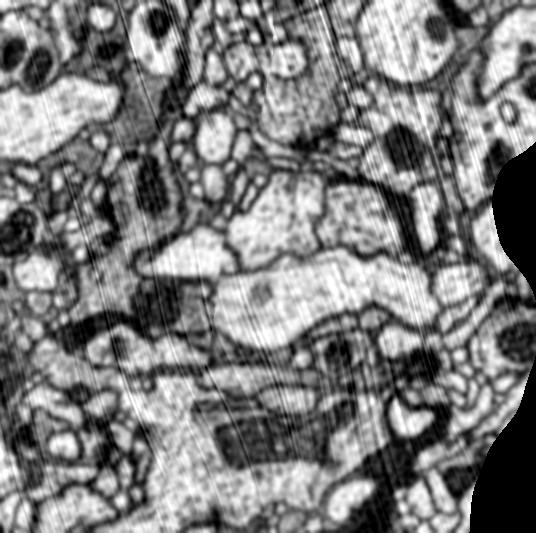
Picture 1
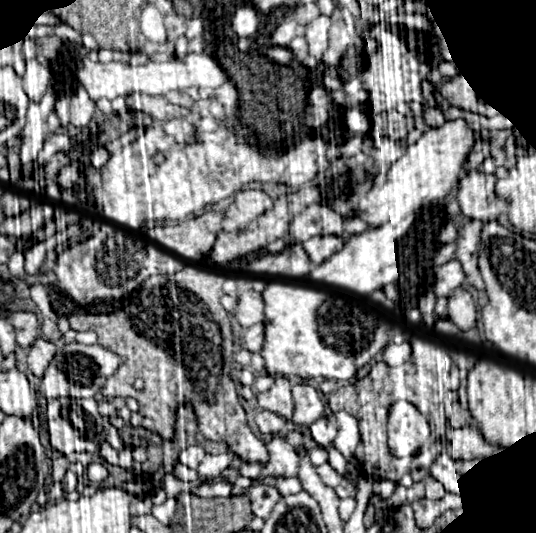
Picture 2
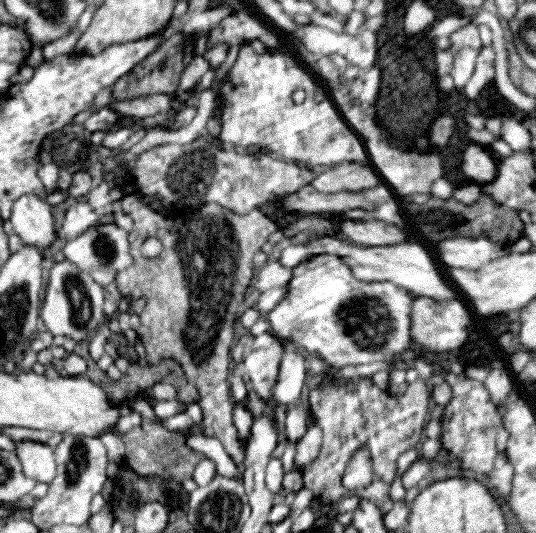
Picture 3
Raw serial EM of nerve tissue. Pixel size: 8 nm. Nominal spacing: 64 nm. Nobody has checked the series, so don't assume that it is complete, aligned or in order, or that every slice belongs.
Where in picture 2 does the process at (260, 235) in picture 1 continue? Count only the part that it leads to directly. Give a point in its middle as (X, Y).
(329, 323)

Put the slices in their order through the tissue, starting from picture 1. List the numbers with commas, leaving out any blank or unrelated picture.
1, 3, 2

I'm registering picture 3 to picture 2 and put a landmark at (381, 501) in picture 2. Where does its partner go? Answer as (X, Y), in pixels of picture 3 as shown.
(306, 524)

